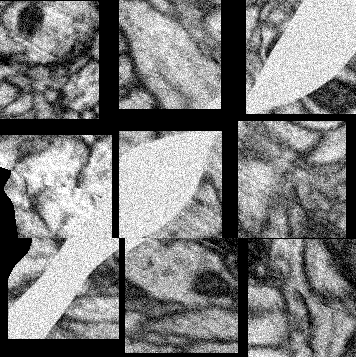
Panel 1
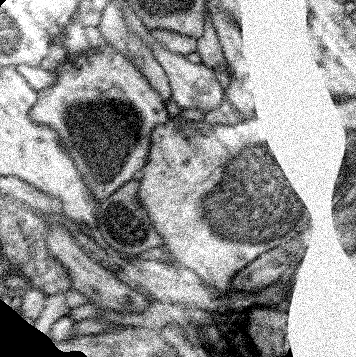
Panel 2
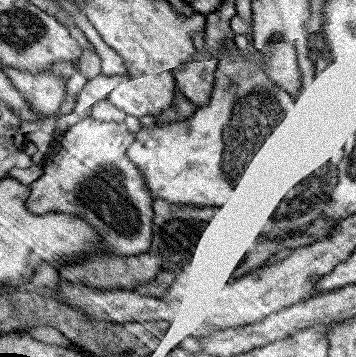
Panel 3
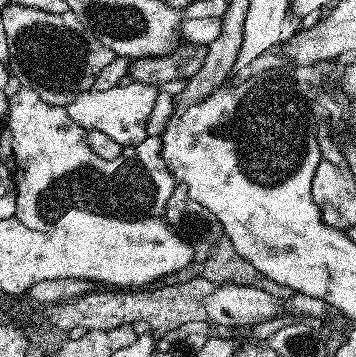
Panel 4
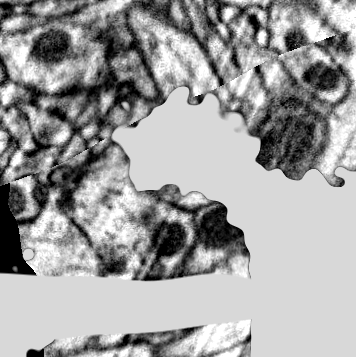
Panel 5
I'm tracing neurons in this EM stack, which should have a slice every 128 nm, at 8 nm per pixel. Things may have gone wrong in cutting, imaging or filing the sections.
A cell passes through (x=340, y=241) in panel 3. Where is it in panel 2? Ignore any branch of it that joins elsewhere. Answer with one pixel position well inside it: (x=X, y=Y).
(x=159, y=281)

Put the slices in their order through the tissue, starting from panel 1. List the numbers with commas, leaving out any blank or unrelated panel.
1, 5, 3, 2, 4

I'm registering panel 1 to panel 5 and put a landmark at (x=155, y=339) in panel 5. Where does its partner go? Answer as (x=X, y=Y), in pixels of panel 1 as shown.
(x=180, y=314)

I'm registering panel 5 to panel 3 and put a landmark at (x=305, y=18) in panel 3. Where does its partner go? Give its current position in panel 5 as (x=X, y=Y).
(x=320, y=5)

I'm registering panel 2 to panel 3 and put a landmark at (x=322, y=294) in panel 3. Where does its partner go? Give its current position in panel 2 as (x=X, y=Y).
(x=208, y=326)

